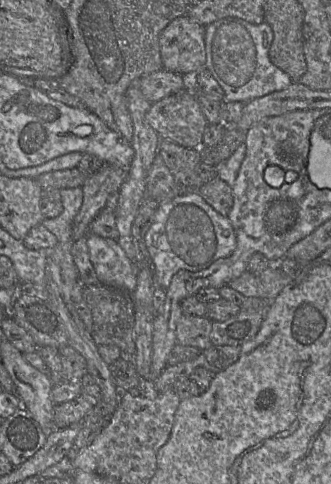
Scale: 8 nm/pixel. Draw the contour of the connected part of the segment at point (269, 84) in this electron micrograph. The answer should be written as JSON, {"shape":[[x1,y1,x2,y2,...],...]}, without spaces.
{"shape":[[228,17,205,26,205,68,224,91,223,101,243,102,287,88,293,81,276,67,269,58,273,32,265,21,252,24,239,18]]}

